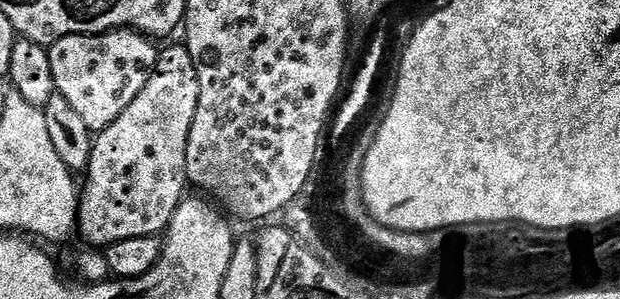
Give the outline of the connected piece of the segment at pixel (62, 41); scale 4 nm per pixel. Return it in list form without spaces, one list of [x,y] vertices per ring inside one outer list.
[[[119,28],[115,32],[100,32],[98,36],[64,36],[48,45],[51,74],[55,74],[57,95],[67,98],[71,107],[87,122],[90,132],[101,132],[147,86],[153,67],[157,65],[159,48],[150,37],[134,32],[132,28]]]

